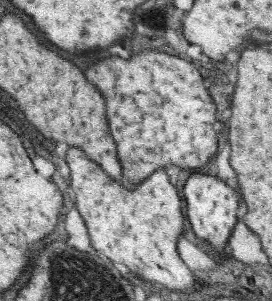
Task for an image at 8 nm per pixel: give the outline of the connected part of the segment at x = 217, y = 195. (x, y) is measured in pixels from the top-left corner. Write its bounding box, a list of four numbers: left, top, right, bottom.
[183,171,239,255]

